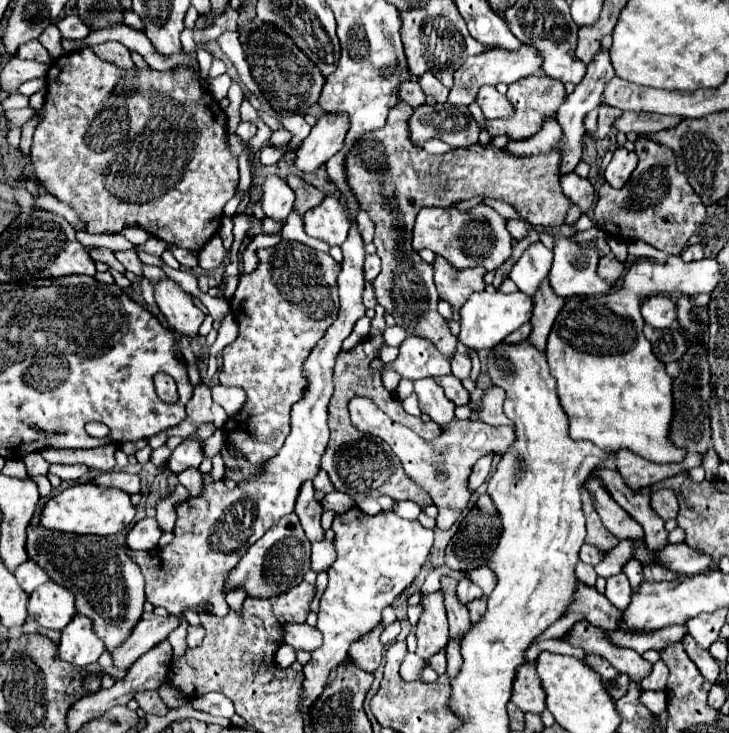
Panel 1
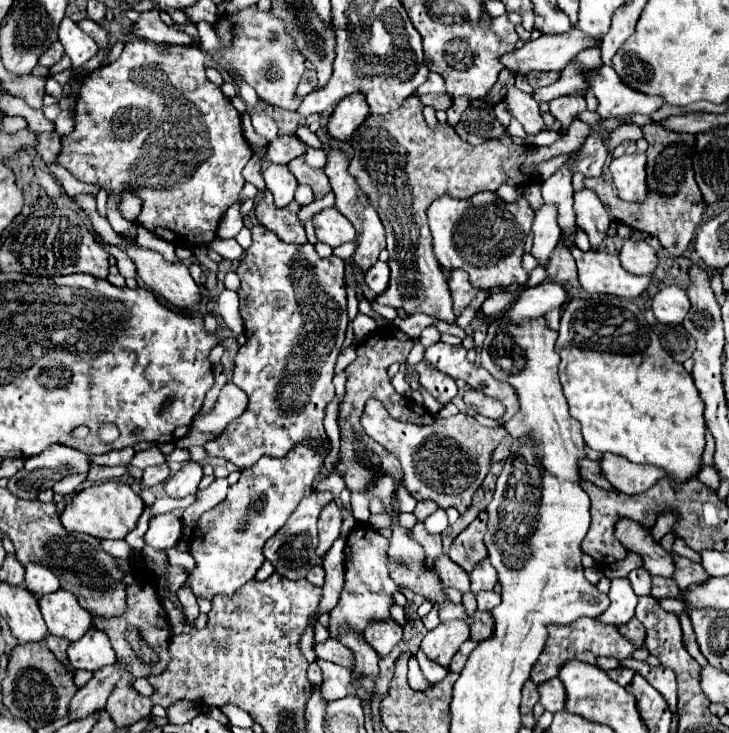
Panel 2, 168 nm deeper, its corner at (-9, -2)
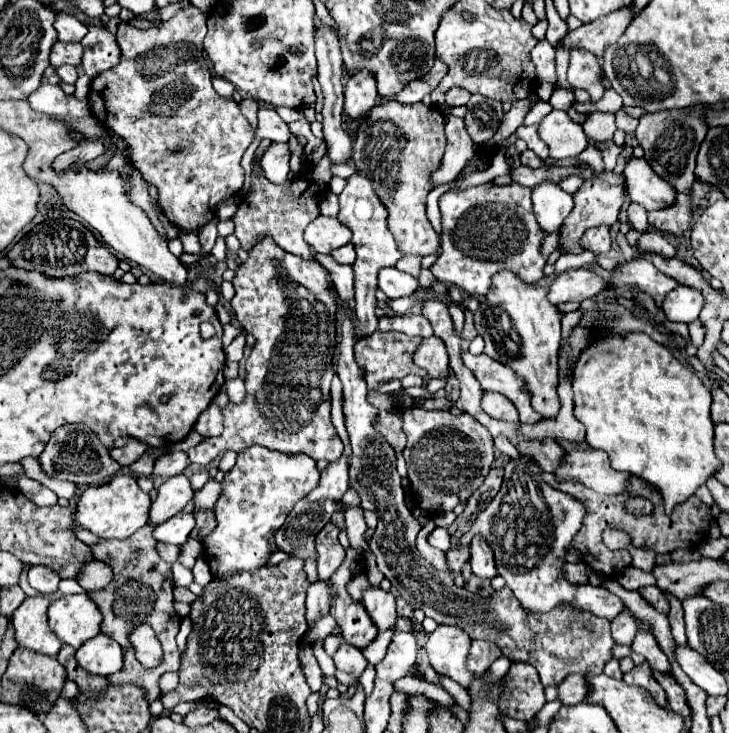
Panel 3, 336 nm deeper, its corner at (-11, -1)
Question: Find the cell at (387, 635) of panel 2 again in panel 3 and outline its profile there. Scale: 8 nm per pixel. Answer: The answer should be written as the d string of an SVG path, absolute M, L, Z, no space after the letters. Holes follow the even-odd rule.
M369 586L363 592L363 604L365 604L371 620L379 628L379 632L395 626L397 612L395 612L395 596L391 592L387 592L379 586Z

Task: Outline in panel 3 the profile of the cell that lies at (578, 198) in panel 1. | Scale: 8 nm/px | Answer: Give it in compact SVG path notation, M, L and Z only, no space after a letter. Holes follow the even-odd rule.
M597 226L591 230L585 230L581 238L583 250L589 250L593 254L607 254L611 250L611 234L609 226Z

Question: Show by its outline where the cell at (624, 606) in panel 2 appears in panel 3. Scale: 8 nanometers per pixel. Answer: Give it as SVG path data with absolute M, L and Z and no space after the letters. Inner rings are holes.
M623 612L619 614L613 622L611 622L611 634L615 638L615 644L625 644L625 646L631 646L635 634L637 634L637 626L635 626L635 620L631 618L631 614Z

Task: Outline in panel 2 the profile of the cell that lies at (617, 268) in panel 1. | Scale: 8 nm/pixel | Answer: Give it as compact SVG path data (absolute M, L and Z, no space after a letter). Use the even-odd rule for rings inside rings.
M625 241L619 253L621 267L633 275L651 275L657 267L657 253L645 241Z

